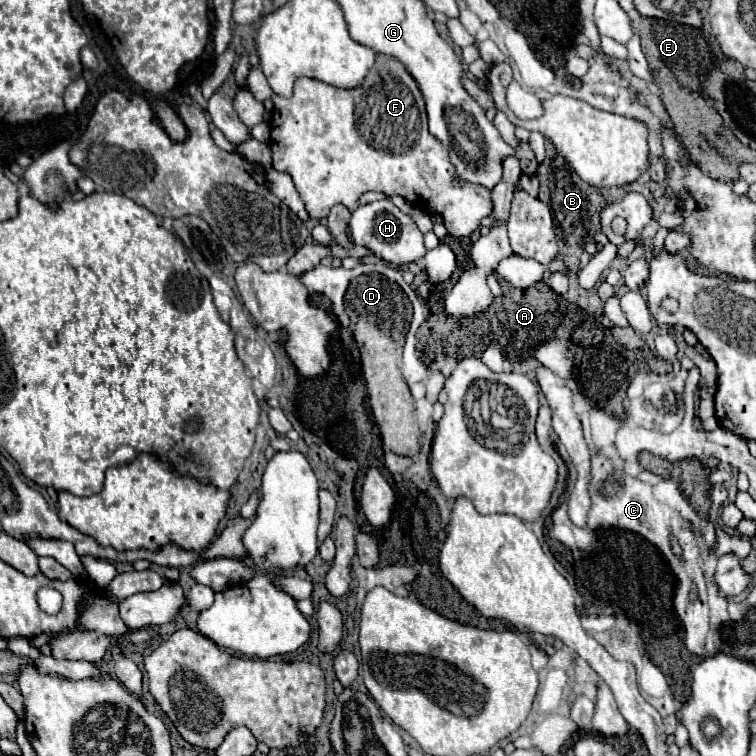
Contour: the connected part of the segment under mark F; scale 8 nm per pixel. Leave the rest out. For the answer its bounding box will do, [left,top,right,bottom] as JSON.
[247,54,493,238]

